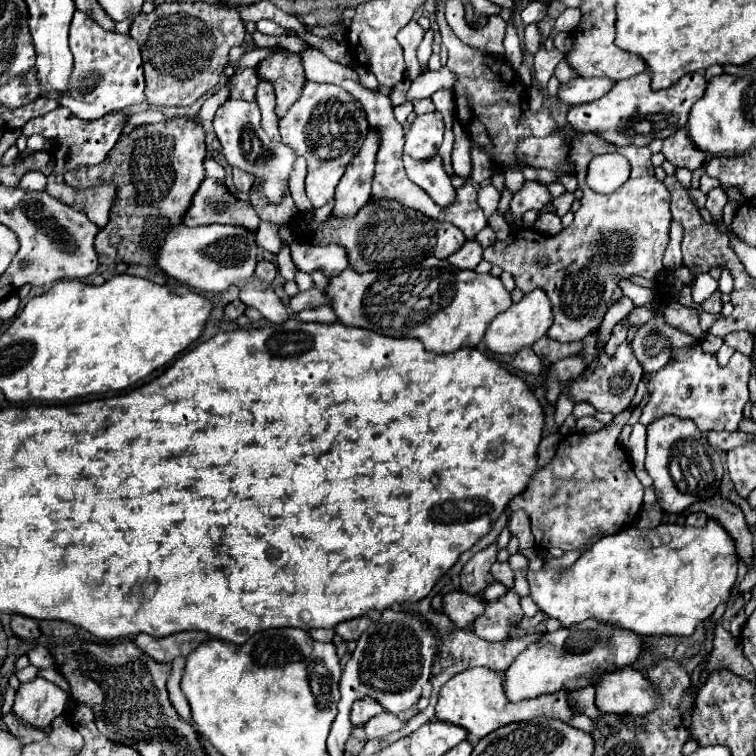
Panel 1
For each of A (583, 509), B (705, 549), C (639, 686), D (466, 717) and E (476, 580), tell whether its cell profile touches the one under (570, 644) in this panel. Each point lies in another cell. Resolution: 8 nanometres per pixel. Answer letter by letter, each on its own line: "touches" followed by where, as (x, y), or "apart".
A: apart
B: touches (607, 622)
C: touches (610, 672)
D: touches (531, 697)
E: apart

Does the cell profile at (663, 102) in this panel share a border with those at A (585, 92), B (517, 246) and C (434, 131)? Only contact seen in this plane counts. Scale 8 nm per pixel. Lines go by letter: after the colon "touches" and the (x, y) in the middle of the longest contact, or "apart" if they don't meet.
A: touches (595, 99)
B: touches (609, 141)
C: apart

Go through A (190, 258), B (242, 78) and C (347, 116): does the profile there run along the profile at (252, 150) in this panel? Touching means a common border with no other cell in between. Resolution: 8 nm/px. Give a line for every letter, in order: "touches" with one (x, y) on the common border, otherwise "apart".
A: apart
B: touches (242, 99)
C: touches (290, 146)

